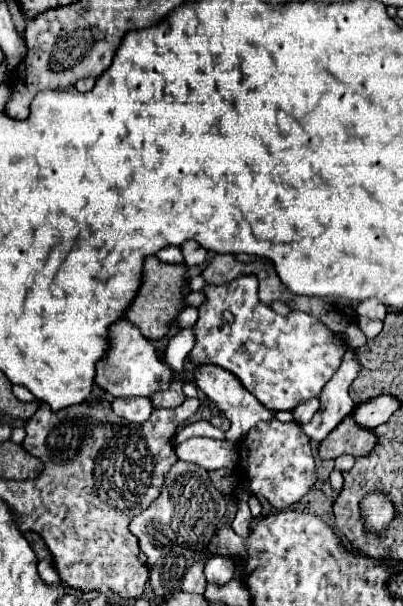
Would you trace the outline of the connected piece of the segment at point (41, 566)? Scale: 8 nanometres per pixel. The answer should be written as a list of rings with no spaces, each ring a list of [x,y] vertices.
[[[51,558],[39,561],[37,570],[40,578],[47,584],[57,584],[60,582],[60,577],[56,572],[53,560]]]

